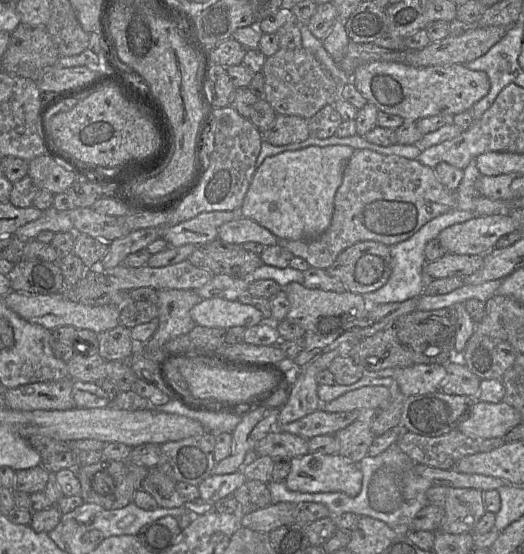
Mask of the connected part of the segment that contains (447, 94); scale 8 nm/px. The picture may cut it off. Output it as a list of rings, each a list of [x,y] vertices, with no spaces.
[[[376,61],[359,66],[352,82],[364,98],[380,111],[413,121],[469,111],[490,89],[485,72],[468,69],[463,64],[414,67],[402,62]]]

